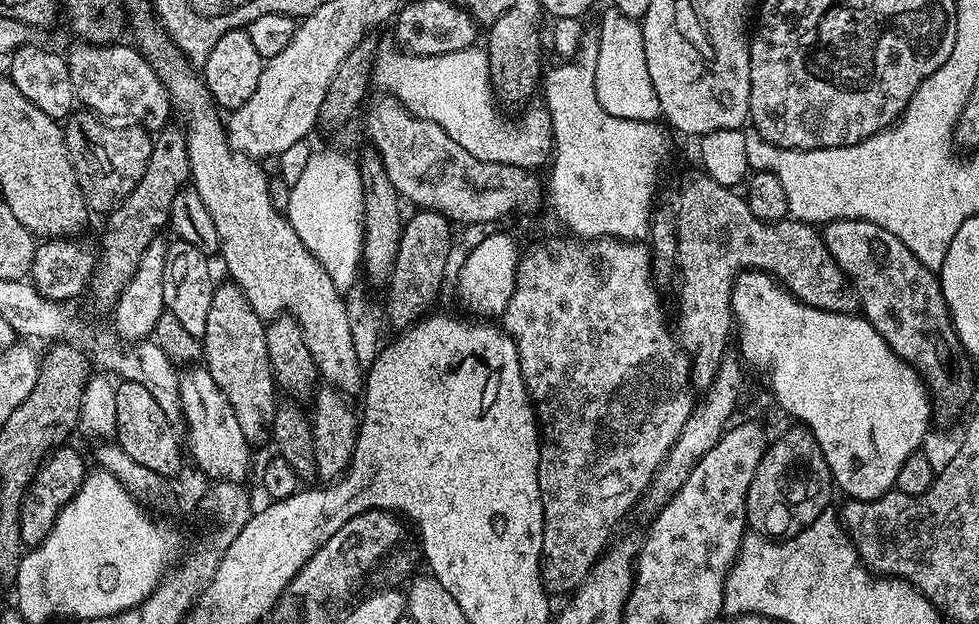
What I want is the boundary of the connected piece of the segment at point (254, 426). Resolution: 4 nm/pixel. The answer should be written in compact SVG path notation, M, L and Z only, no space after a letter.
M225 282L213 287L206 334L202 337L202 364L208 369L210 378L223 388L230 406L234 406L238 426L242 426L242 434L252 446L263 445L269 439L278 403L276 380L272 377L266 350L265 327L265 321L254 314L250 302L246 302L246 294L242 294L238 285Z

